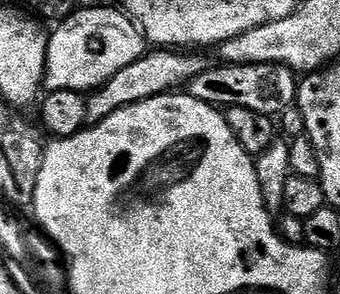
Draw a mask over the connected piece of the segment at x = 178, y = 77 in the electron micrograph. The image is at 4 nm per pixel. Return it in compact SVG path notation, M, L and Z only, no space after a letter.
M152 49L143 55L134 65L126 65L126 69L118 69L110 81L106 81L101 87L87 96L88 123L100 123L110 113L114 113L120 107L129 107L132 103L140 103L143 99L152 99L156 95L175 92L183 88L198 73L202 73L206 66L206 60L200 53L181 53L176 49Z

